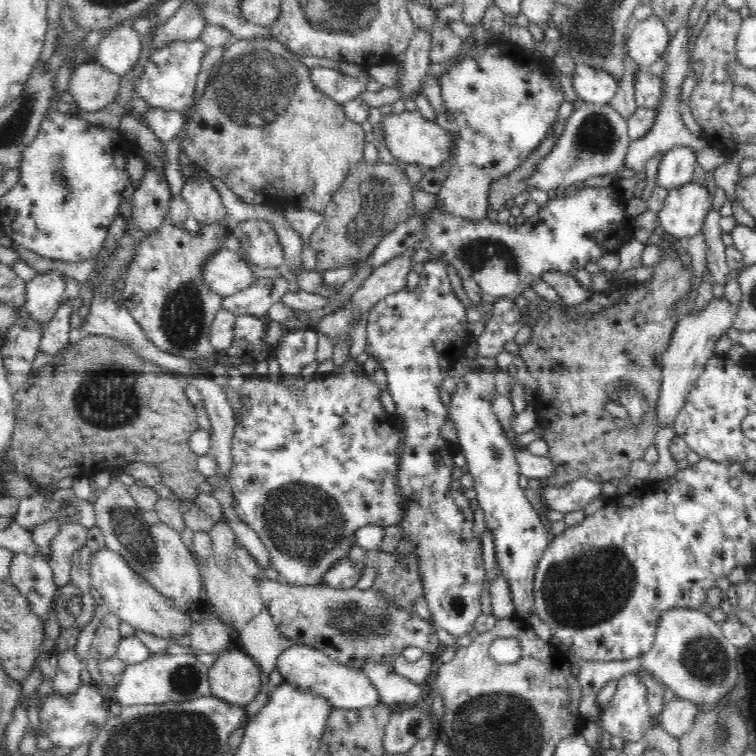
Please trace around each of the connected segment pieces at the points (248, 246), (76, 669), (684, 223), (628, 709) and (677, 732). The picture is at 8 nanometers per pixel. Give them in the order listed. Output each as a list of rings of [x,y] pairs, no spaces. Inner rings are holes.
[[[261,219],[240,221],[234,224],[230,233],[238,238],[252,264],[262,268],[278,268],[285,262],[283,246],[270,222]]]
[[[74,650],[59,653],[57,661],[58,669],[53,678],[54,690],[62,696],[70,696],[78,690],[82,682],[82,669],[85,663],[78,658]]]
[[[690,181],[670,189],[664,206],[657,213],[659,232],[666,232],[676,239],[687,238],[702,232],[706,212],[712,208],[713,189]]]
[[[633,670],[617,679],[616,691],[609,706],[601,710],[598,724],[601,732],[638,742],[652,728],[650,717],[646,685]]]
[[[674,697],[664,706],[662,714],[659,714],[659,726],[672,737],[680,738],[690,731],[699,709],[697,704],[689,700]]]

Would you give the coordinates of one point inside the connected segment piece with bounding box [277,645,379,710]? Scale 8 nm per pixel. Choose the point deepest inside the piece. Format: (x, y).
(307, 668)

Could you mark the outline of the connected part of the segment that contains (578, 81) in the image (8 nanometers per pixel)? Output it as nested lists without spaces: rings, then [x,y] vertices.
[[[576,64],[571,83],[580,99],[598,105],[609,105],[618,90],[614,75],[585,64]]]

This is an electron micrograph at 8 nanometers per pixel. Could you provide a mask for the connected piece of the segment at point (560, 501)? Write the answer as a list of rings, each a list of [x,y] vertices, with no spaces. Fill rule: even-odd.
[[[578,478],[562,487],[542,486],[540,491],[548,510],[566,514],[583,511],[591,501],[602,496],[601,484],[586,478]]]

